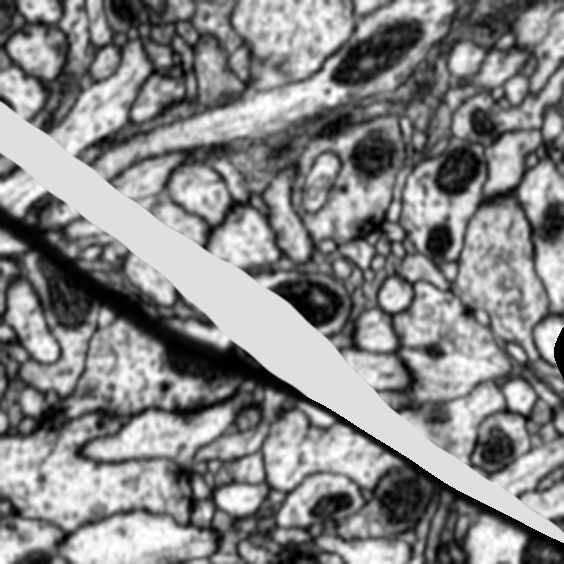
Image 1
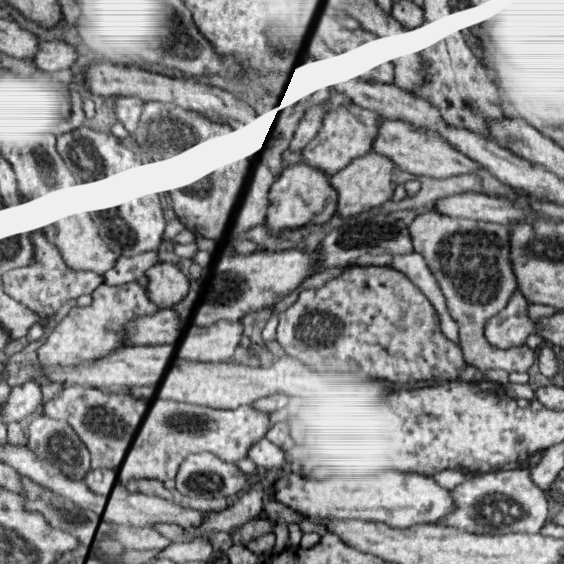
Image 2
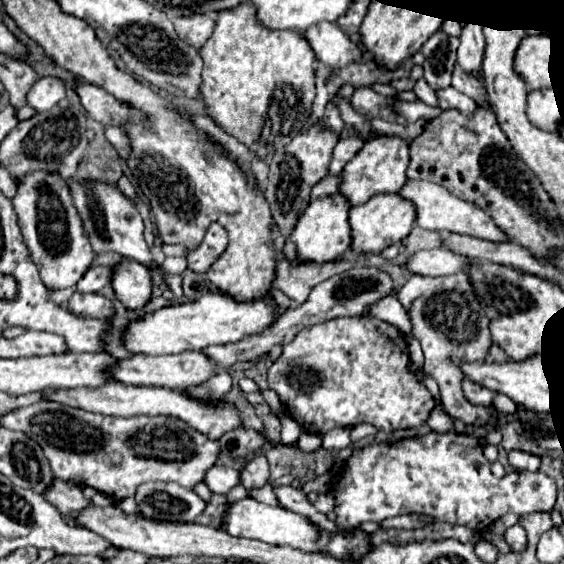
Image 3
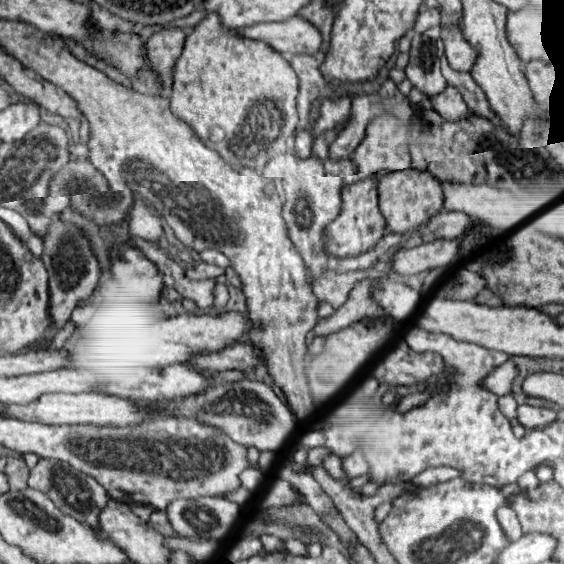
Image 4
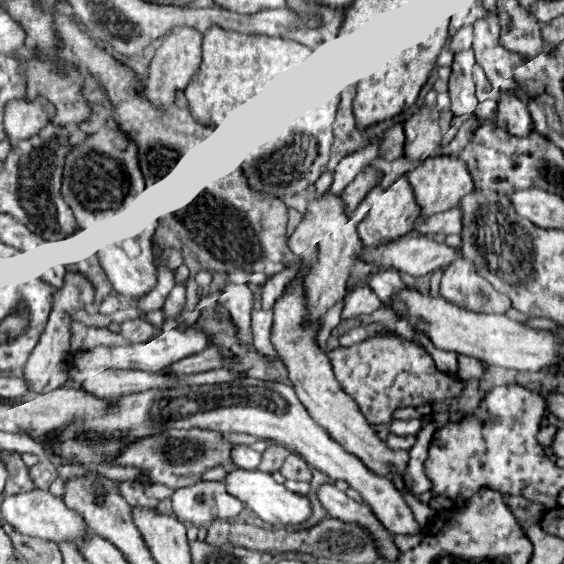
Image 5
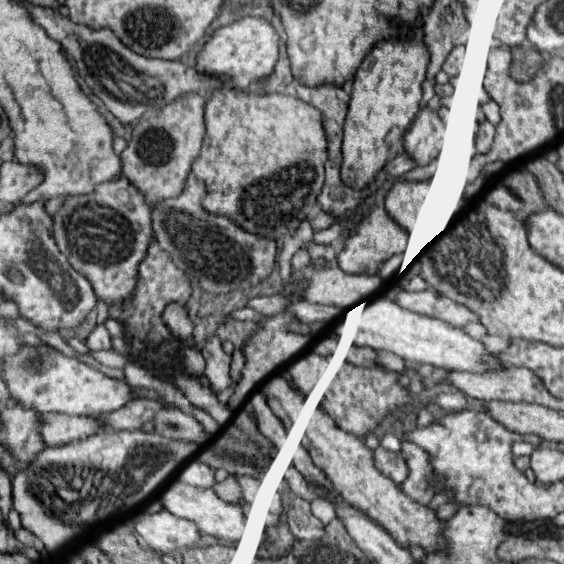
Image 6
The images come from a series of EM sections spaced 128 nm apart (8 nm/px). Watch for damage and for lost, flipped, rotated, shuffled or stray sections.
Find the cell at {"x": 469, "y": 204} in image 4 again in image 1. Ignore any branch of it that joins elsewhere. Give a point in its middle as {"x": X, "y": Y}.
{"x": 145, "y": 177}

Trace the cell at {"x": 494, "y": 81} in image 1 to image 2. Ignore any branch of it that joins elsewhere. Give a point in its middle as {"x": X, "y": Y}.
{"x": 2, "y": 34}

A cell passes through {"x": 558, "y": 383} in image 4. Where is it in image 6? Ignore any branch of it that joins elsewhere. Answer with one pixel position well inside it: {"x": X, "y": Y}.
{"x": 554, "y": 426}

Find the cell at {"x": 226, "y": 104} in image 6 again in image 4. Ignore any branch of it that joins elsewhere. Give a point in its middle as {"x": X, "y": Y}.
{"x": 239, "y": 98}

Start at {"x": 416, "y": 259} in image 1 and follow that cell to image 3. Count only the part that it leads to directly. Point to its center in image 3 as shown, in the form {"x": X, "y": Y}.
{"x": 98, "y": 278}

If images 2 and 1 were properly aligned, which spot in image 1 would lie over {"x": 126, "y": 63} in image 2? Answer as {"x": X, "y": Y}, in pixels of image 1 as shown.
{"x": 414, "y": 84}

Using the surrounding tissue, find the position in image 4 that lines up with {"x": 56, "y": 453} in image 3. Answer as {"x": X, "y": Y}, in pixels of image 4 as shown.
{"x": 94, "y": 468}

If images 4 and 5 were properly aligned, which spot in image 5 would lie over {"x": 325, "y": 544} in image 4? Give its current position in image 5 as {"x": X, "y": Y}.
{"x": 365, "y": 562}

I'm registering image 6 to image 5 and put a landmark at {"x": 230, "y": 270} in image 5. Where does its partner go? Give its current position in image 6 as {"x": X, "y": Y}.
{"x": 225, "y": 294}

